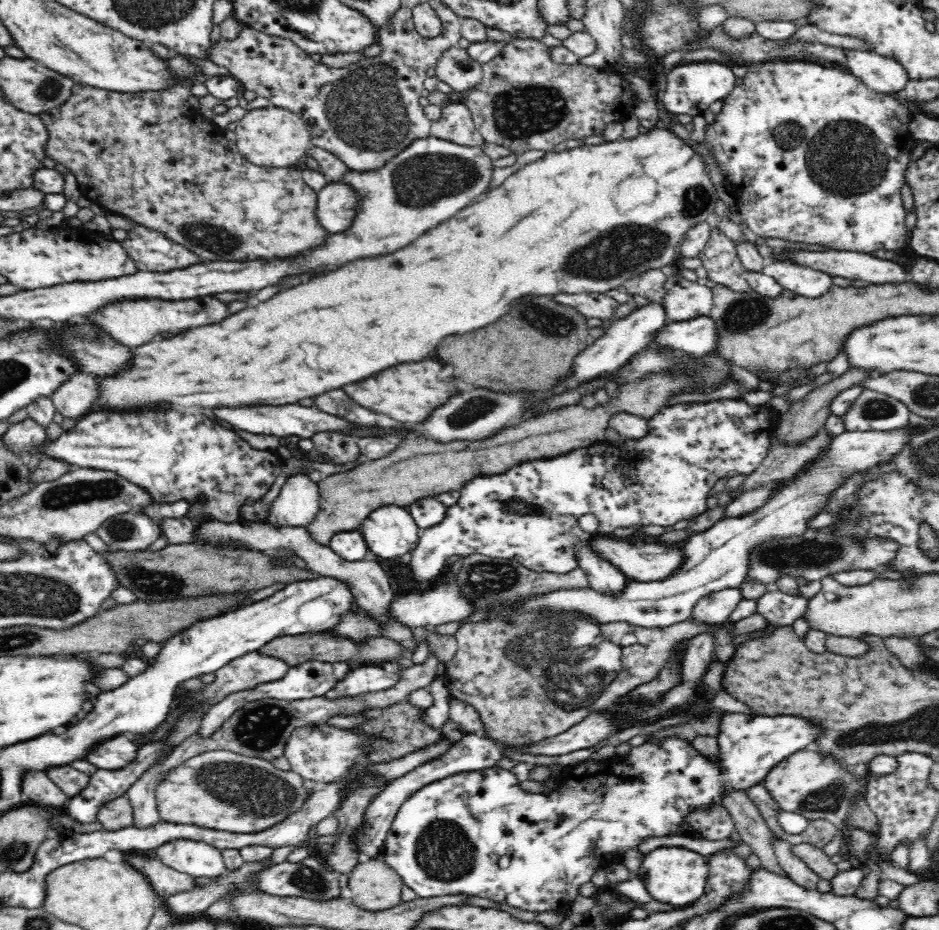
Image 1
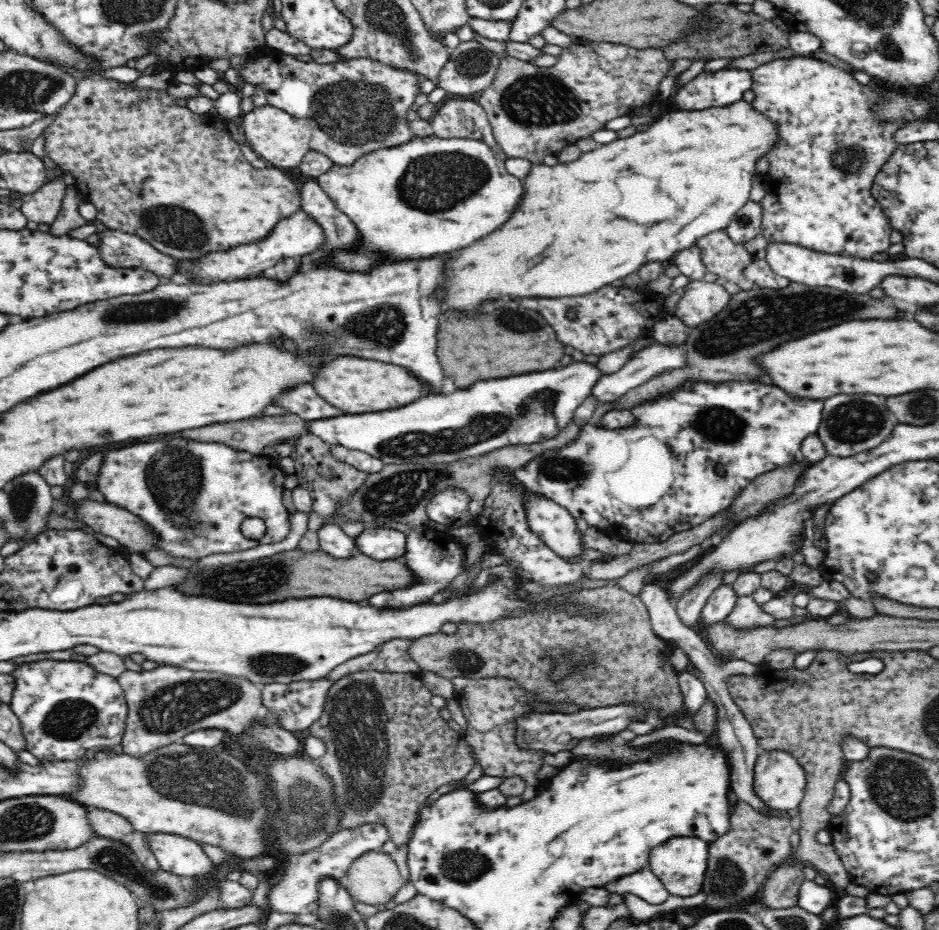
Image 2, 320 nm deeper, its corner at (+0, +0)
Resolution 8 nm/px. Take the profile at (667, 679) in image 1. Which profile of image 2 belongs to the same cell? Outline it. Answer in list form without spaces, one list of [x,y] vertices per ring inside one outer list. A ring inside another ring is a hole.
[[[732,583],[722,584],[716,588],[702,609],[699,628],[706,628],[714,622],[725,620],[735,607],[738,597]]]

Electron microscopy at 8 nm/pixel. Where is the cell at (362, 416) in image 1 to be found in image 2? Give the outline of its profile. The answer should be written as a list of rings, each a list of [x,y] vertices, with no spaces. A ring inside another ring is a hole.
[[[300,384],[300,386],[294,386],[292,390],[282,392],[272,404],[282,406],[282,408],[286,408],[288,414],[292,412],[310,422],[344,414],[342,410],[336,410],[334,406],[330,406],[328,402],[318,398],[318,394],[314,392],[314,388],[310,384]]]

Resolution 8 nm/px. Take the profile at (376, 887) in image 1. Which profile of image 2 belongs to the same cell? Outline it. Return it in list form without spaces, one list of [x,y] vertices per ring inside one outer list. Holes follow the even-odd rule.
[[[380,850],[365,852],[359,856],[339,882],[348,890],[354,901],[377,906],[384,903],[392,905],[395,895],[406,881],[403,879],[392,855]]]

